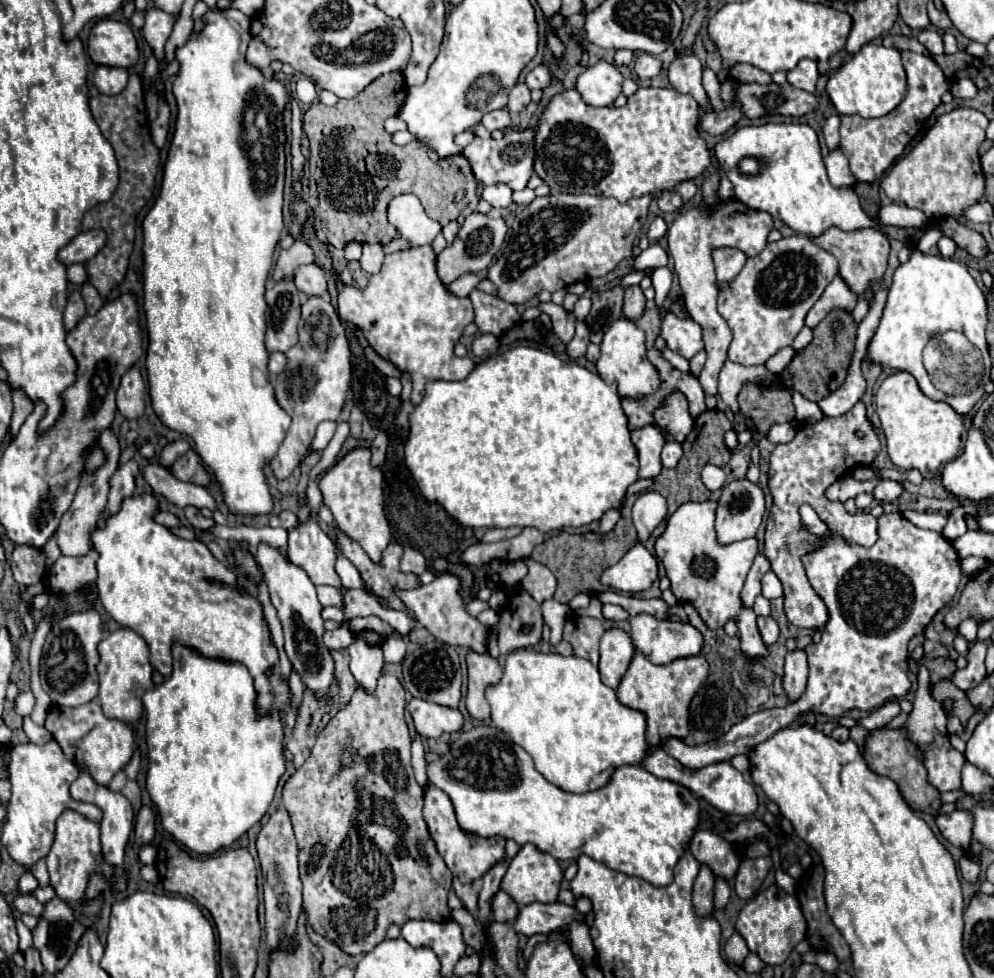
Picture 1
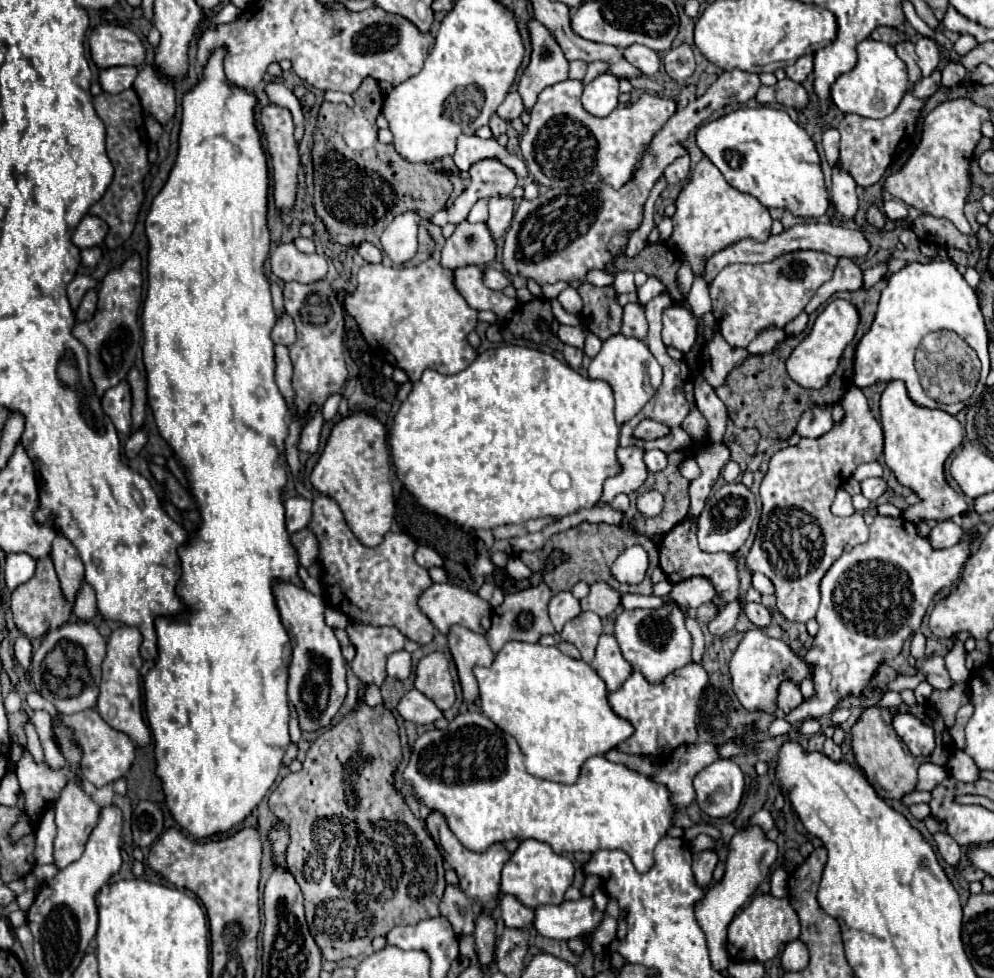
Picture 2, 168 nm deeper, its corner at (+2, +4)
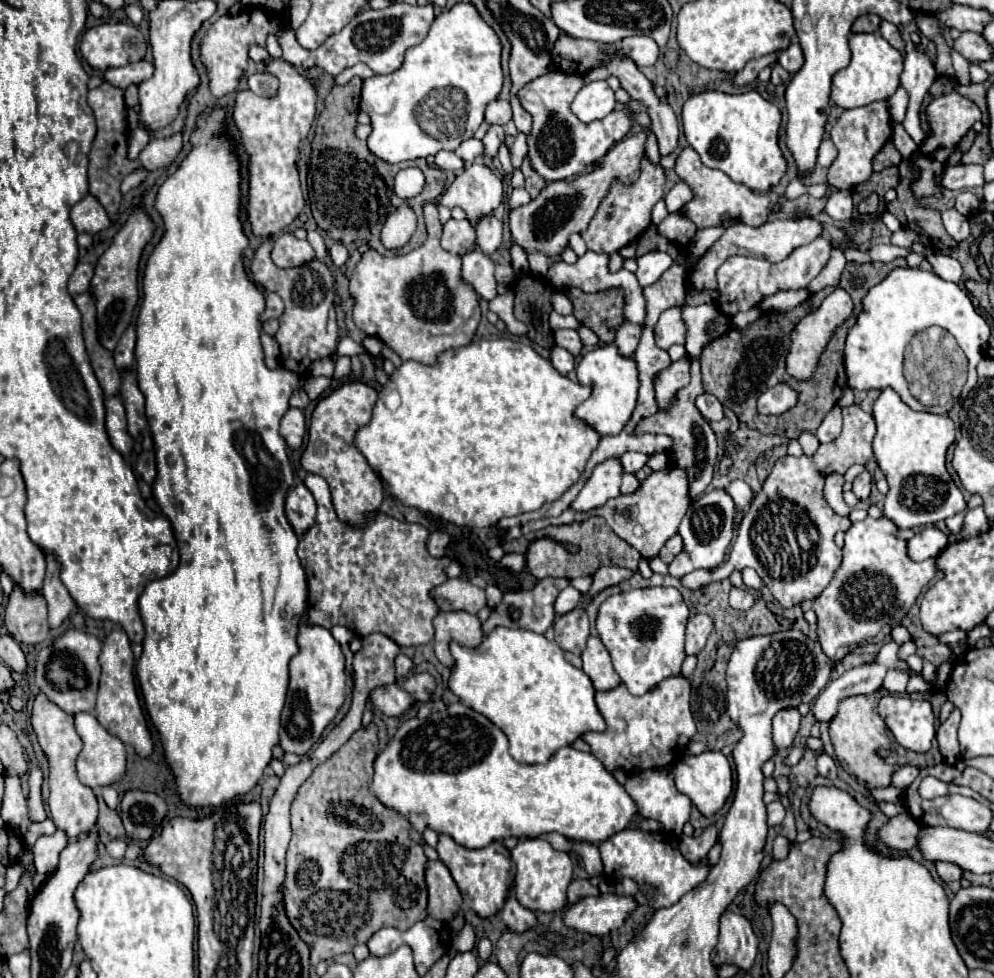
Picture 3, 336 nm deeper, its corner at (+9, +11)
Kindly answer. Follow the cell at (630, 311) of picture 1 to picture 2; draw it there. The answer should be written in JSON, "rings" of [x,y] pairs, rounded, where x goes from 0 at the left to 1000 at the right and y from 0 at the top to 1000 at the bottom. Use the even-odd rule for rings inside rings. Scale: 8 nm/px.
{"rings":[[[632,309],[628,313],[628,325],[626,325],[626,335],[624,339],[628,344],[638,344],[648,348],[652,339],[652,329],[648,323],[648,313],[642,309]]]}

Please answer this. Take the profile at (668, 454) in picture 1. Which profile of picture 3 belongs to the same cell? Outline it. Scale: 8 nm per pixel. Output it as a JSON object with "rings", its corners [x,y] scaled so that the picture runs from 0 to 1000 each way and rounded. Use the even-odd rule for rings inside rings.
{"rings":[[[635,461],[635,463],[627,463],[627,465],[623,467],[623,471],[625,471],[625,475],[627,475],[627,482],[629,482],[629,484],[639,484],[639,482],[643,482],[643,480],[649,475],[651,465]]]}

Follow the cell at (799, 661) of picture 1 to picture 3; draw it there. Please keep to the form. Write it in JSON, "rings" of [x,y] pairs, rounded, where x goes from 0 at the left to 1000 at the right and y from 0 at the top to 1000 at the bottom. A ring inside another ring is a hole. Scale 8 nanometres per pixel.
{"rings":[[[788,725],[778,735],[778,762],[782,768],[798,762],[798,756],[804,747],[806,731],[802,725]]]}

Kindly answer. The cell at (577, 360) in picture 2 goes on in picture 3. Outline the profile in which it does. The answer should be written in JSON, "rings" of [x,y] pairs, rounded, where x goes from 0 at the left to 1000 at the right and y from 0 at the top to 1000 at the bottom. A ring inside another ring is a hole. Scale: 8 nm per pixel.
{"rings":[[[556,355],[552,369],[566,383],[570,383],[574,377],[578,377],[578,365],[570,357],[566,357],[566,355]]]}

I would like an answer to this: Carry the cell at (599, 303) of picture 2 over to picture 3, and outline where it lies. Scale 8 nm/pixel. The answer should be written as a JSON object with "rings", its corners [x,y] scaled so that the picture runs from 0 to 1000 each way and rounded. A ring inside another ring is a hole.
{"rings":[[[626,294],[587,300],[585,296],[570,296],[568,300],[576,310],[578,326],[593,334],[605,351],[617,351],[621,336],[629,328],[627,323],[628,298]]]}

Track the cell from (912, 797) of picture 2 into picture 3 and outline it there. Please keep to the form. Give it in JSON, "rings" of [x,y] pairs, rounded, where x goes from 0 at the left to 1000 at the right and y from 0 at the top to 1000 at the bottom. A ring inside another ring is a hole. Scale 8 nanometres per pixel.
{"rings":[[[893,804],[890,806],[880,806],[875,808],[875,813],[882,819],[891,819],[895,821],[902,821],[905,819],[905,811],[908,808],[902,807],[898,804]]]}

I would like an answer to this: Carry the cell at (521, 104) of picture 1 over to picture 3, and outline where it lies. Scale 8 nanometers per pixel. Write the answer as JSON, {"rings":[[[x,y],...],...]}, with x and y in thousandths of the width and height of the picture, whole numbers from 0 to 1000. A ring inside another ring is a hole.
{"rings":[[[496,103],[490,107],[490,113],[488,113],[488,124],[492,128],[508,128],[514,124],[514,107],[510,103]]]}

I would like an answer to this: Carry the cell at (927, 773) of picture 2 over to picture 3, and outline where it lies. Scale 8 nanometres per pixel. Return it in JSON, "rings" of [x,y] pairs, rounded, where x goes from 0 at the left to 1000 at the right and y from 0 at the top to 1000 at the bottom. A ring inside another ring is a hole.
{"rings":[[[914,782],[904,784],[904,786],[898,790],[898,794],[896,794],[896,803],[902,805],[902,807],[912,807],[912,805],[921,799],[923,792],[925,792],[925,786],[923,786],[923,784],[914,784]]]}

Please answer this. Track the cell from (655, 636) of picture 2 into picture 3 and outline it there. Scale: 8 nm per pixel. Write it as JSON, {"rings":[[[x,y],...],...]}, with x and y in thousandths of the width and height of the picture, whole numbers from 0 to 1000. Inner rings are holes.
{"rings":[[[679,600],[635,602],[615,608],[605,617],[599,643],[615,670],[617,684],[625,692],[625,698],[637,711],[649,711],[667,694],[685,688],[689,674],[687,660],[691,633],[693,621]],[[661,606],[665,608],[665,612],[661,610]]]}

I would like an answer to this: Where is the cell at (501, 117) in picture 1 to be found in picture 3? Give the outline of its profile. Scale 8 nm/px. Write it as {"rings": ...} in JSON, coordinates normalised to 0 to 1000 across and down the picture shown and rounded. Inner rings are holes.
{"rings":[[[494,128],[494,132],[490,134],[490,138],[486,140],[486,150],[488,150],[488,161],[498,163],[502,156],[504,146],[508,144],[508,136],[504,128]]]}

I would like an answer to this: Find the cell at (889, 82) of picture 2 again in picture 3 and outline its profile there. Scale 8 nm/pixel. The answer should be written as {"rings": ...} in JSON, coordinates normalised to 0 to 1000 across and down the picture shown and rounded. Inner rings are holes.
{"rings":[[[860,34],[854,38],[856,64],[840,75],[836,103],[848,111],[868,109],[878,103],[894,101],[904,89],[904,77],[908,73],[908,56],[896,48],[884,34]]]}

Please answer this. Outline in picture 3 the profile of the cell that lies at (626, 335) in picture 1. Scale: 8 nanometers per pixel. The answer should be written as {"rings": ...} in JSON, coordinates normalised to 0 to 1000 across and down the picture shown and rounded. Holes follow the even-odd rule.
{"rings":[[[603,353],[597,359],[589,361],[587,367],[582,369],[580,388],[585,394],[595,396],[595,406],[578,418],[576,422],[578,428],[587,430],[591,437],[597,437],[605,447],[623,445],[631,435],[631,430],[635,428],[641,410],[643,388],[639,369],[633,365],[625,365],[619,353]]]}

